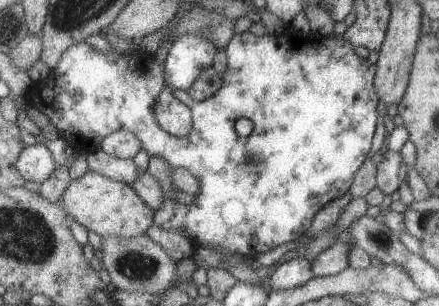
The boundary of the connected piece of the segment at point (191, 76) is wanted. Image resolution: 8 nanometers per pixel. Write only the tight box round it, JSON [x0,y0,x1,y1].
[165,33,219,90]

